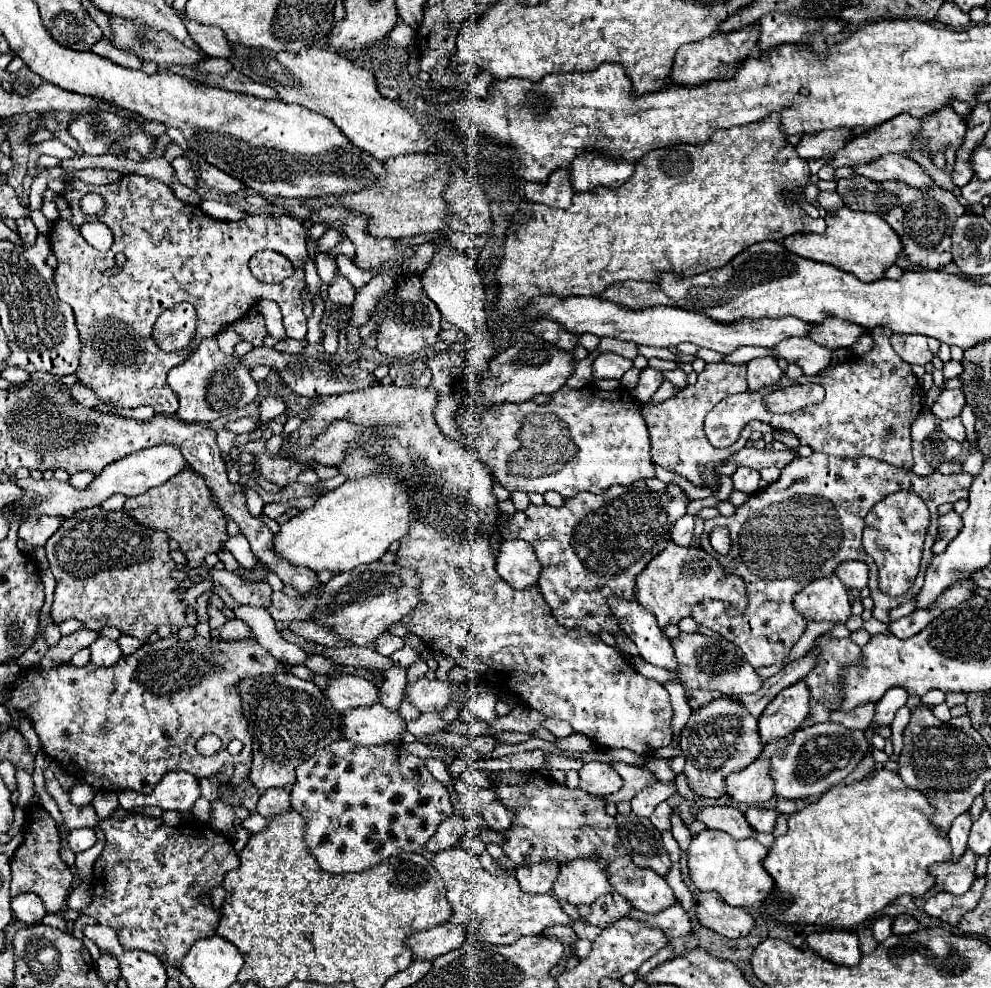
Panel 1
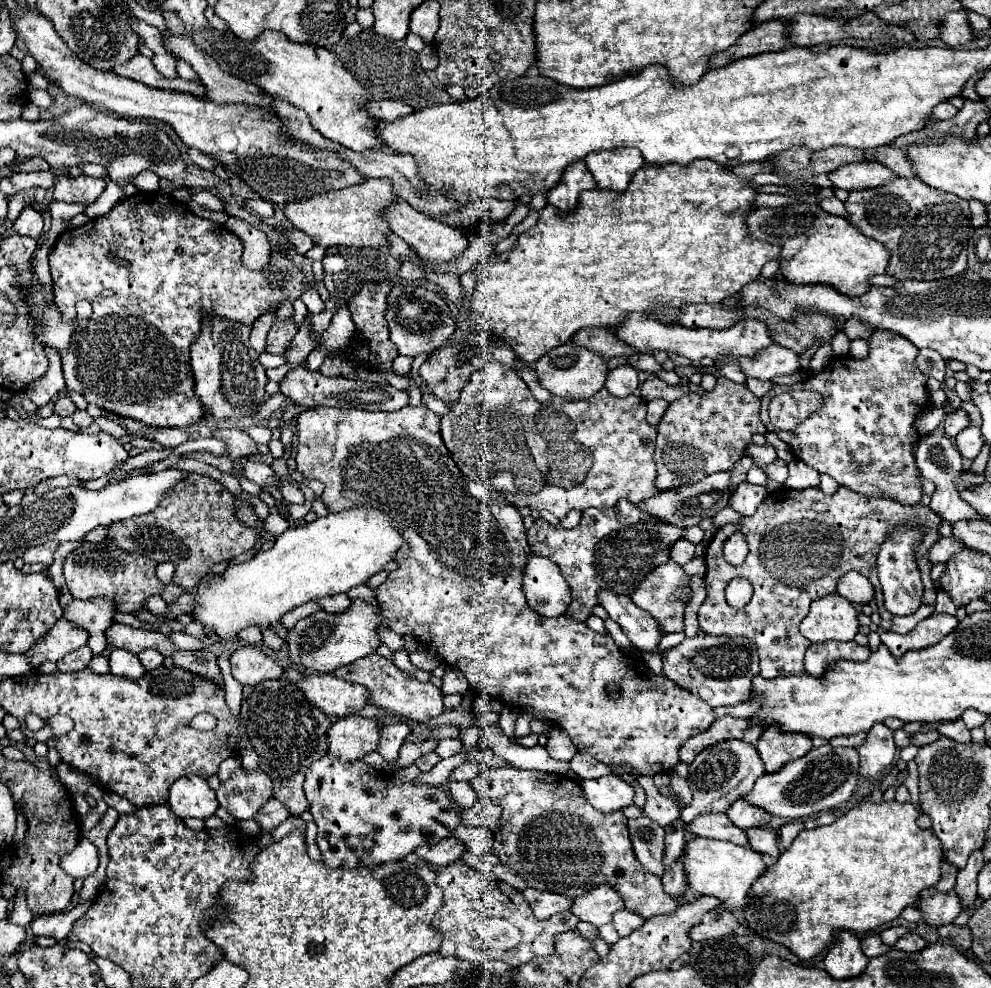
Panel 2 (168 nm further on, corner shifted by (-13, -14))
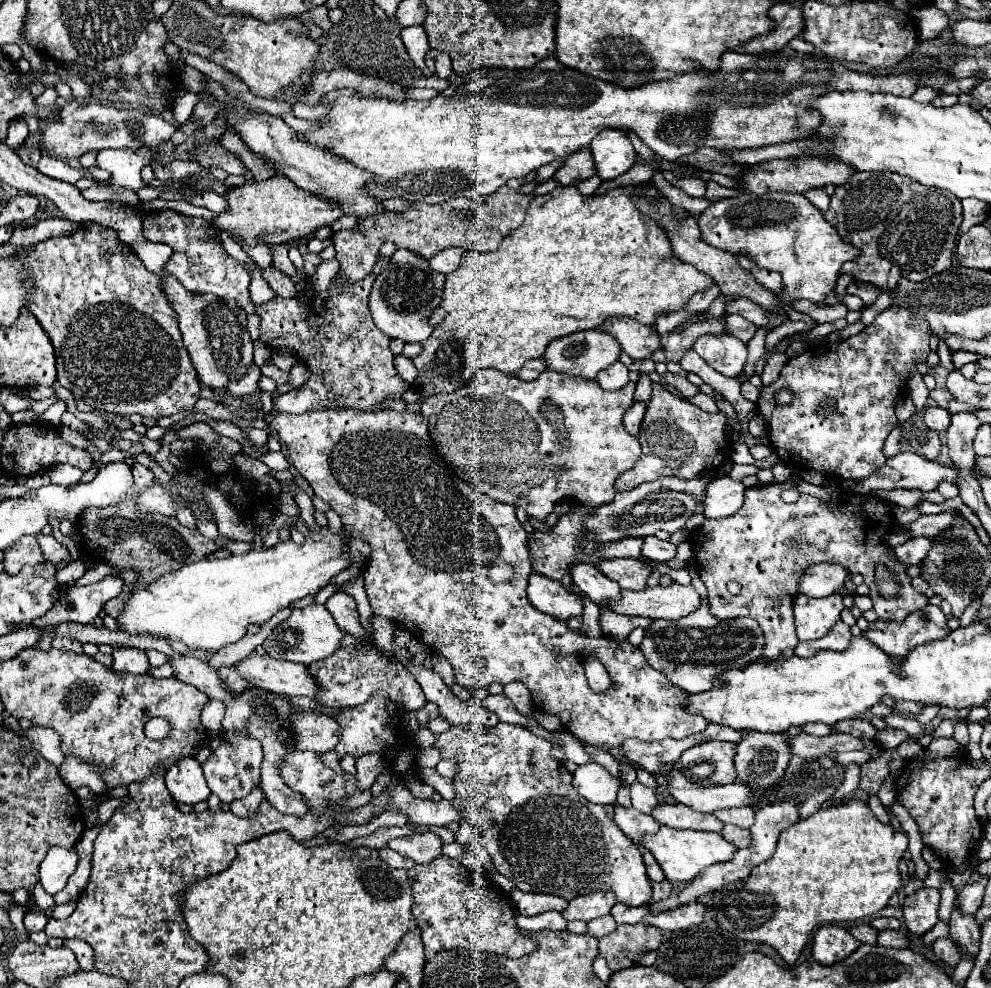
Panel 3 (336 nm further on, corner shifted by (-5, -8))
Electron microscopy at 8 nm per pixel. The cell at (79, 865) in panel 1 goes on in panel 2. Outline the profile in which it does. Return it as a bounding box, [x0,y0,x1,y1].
[30,902,90,940]

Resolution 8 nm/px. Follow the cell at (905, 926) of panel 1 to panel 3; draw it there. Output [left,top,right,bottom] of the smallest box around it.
[878,930,908,948]

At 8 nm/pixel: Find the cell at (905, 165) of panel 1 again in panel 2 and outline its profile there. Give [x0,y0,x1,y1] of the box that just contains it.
[828,162,896,192]

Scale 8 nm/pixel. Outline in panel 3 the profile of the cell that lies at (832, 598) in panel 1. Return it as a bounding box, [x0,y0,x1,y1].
[794,594,842,640]

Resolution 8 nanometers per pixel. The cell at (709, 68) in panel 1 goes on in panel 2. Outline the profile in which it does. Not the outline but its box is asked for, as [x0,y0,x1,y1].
[710,20,788,68]

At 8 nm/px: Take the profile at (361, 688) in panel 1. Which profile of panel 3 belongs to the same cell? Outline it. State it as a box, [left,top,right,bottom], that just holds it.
[234,652,316,696]

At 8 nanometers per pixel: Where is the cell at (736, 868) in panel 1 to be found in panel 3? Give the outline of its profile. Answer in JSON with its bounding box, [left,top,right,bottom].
[640,826,734,882]

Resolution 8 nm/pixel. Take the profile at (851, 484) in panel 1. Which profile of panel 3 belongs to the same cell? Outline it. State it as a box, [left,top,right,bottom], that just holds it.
[690,482,928,660]

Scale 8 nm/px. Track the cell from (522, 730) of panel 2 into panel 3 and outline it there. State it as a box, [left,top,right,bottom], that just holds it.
[436,724,652,906]

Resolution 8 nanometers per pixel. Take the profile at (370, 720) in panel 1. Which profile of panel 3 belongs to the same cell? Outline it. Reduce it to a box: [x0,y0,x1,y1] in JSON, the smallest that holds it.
[288,714,340,752]

